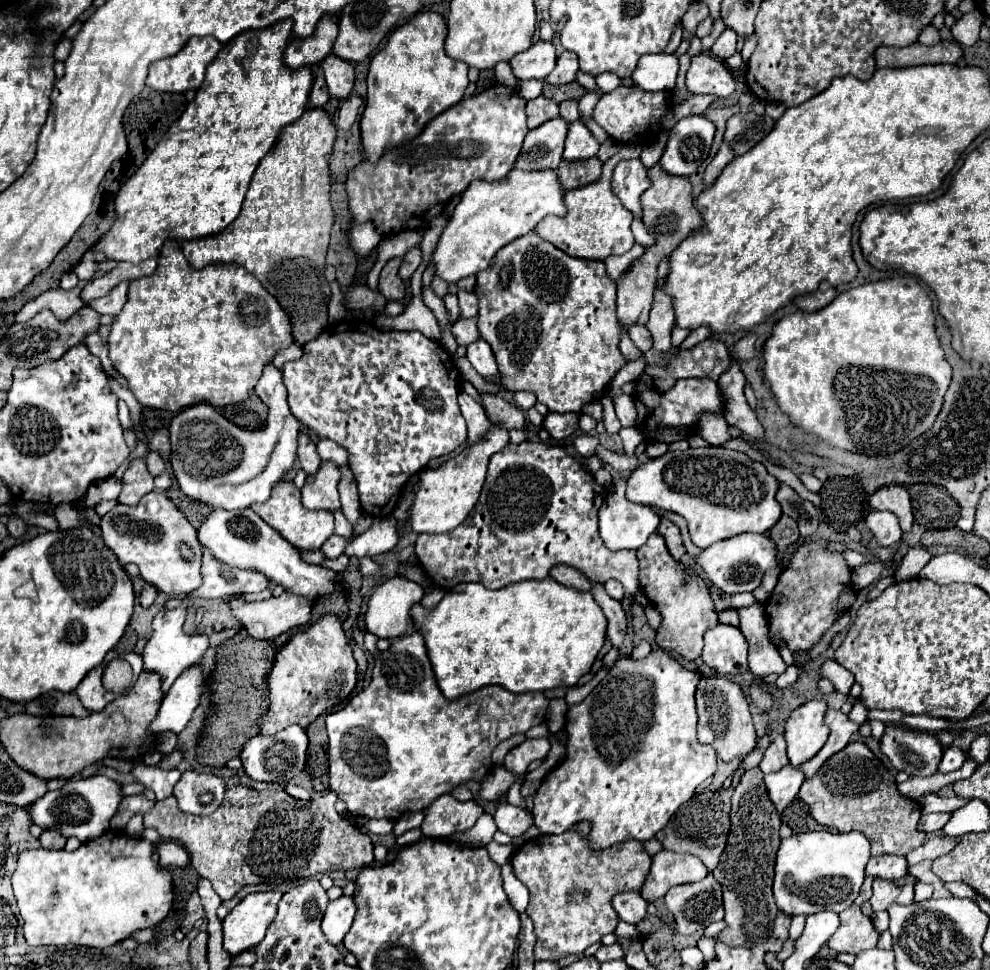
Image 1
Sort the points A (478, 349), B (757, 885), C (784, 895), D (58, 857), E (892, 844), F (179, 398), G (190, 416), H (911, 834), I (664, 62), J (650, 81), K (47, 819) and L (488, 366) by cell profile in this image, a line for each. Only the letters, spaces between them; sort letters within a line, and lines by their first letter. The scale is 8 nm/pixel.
A L
B
C
D
E H
F
G
I J
K

